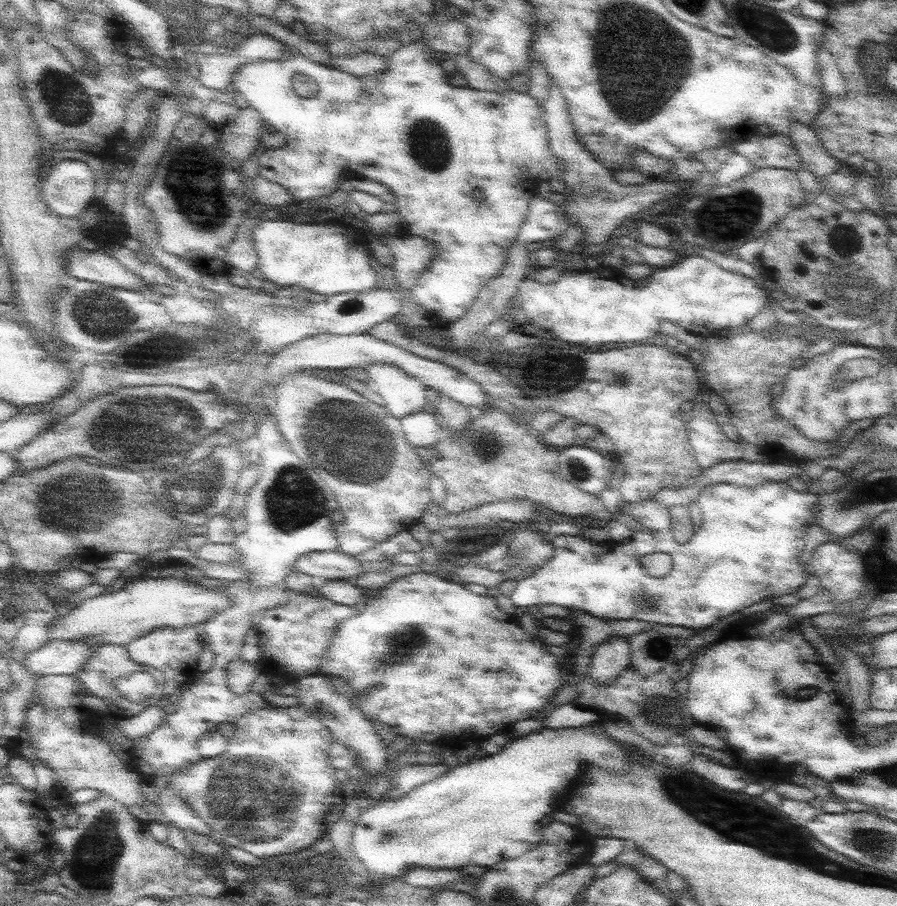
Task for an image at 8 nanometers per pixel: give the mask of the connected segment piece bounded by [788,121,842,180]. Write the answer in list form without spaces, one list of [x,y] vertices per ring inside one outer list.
[[[792,121],[788,135],[796,144],[798,156],[802,161],[801,166],[812,175],[828,180],[828,176],[842,164],[842,161],[830,156],[815,130],[807,124]]]

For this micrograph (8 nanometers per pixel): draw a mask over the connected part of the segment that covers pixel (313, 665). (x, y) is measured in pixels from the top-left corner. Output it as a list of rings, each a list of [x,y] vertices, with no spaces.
[[[310,590],[300,592],[286,604],[261,612],[256,626],[260,640],[261,657],[258,661],[261,672],[290,678],[291,681],[315,674],[340,623],[358,613],[355,606],[338,604],[326,597],[312,597]]]

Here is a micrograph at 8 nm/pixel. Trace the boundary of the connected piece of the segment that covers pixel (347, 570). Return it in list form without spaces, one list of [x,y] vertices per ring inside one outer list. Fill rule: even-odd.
[[[340,550],[310,553],[296,559],[295,570],[323,580],[350,580],[363,572],[362,560]]]

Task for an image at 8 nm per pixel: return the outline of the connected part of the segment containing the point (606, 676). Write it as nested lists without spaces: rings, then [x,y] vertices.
[[[609,637],[591,657],[590,676],[599,686],[610,684],[631,666],[628,637]]]

